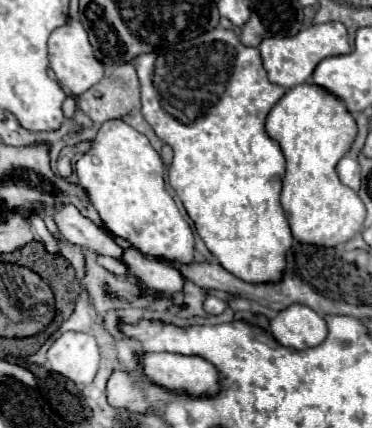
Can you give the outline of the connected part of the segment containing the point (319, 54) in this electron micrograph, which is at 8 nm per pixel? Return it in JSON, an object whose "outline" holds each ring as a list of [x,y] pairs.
{"outline":[[[325,23],[325,25],[304,27],[295,37],[265,38],[259,45],[259,51],[263,57],[263,65],[269,73],[269,81],[289,89],[289,87],[309,81],[319,61],[333,55],[345,55],[351,51],[351,47],[347,41],[347,29],[341,23]]]}

